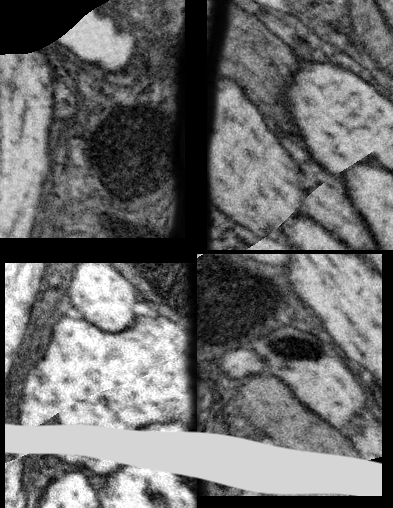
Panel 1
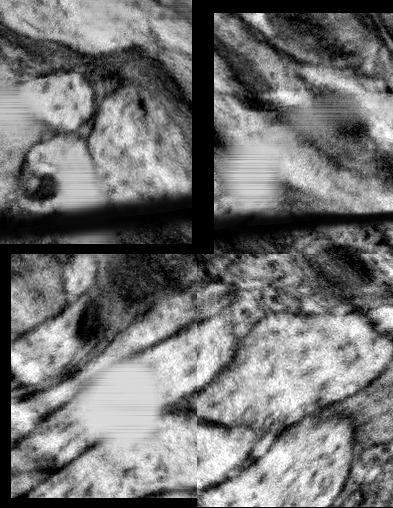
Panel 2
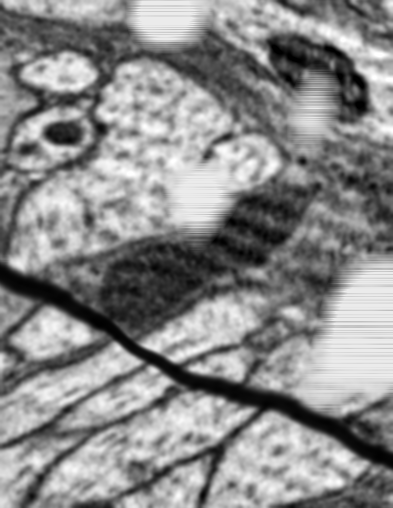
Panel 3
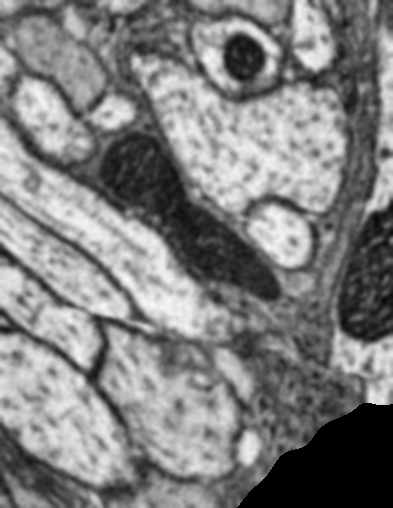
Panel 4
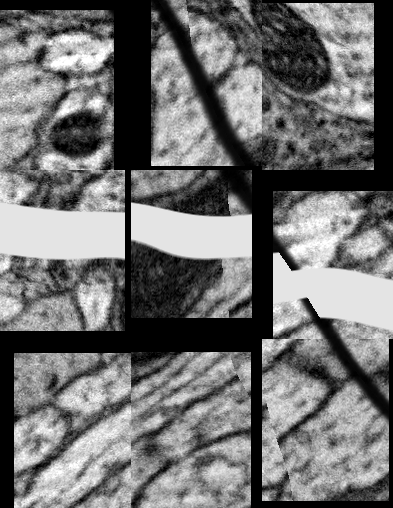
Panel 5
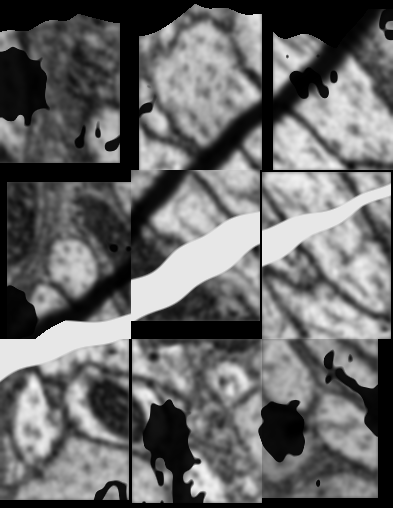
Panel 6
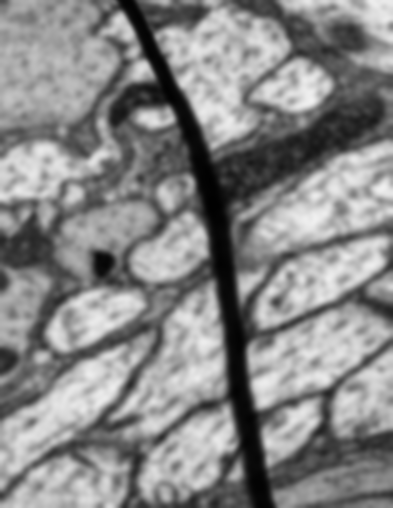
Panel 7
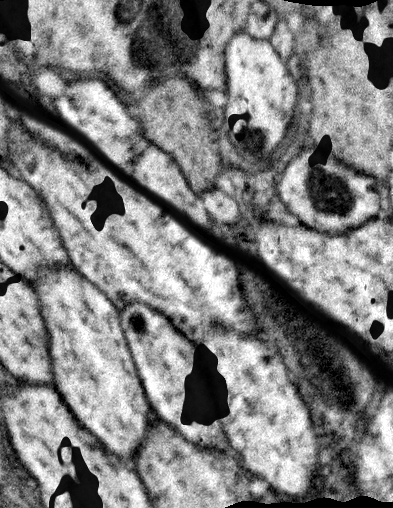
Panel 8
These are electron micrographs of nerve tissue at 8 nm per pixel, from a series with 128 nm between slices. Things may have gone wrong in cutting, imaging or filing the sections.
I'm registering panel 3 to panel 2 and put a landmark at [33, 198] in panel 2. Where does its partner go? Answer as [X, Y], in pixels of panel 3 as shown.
[13, 159]

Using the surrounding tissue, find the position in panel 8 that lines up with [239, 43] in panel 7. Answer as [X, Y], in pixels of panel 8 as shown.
[374, 282]

